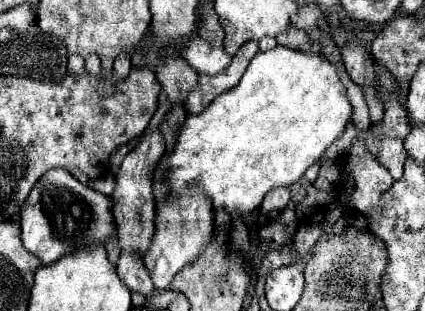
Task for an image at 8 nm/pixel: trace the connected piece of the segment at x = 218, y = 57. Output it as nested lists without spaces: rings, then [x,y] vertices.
[[[192,37],[186,47],[182,49],[182,57],[198,71],[204,75],[216,75],[224,71],[232,57],[224,51],[224,47],[214,47],[212,43],[204,41],[202,37]]]

